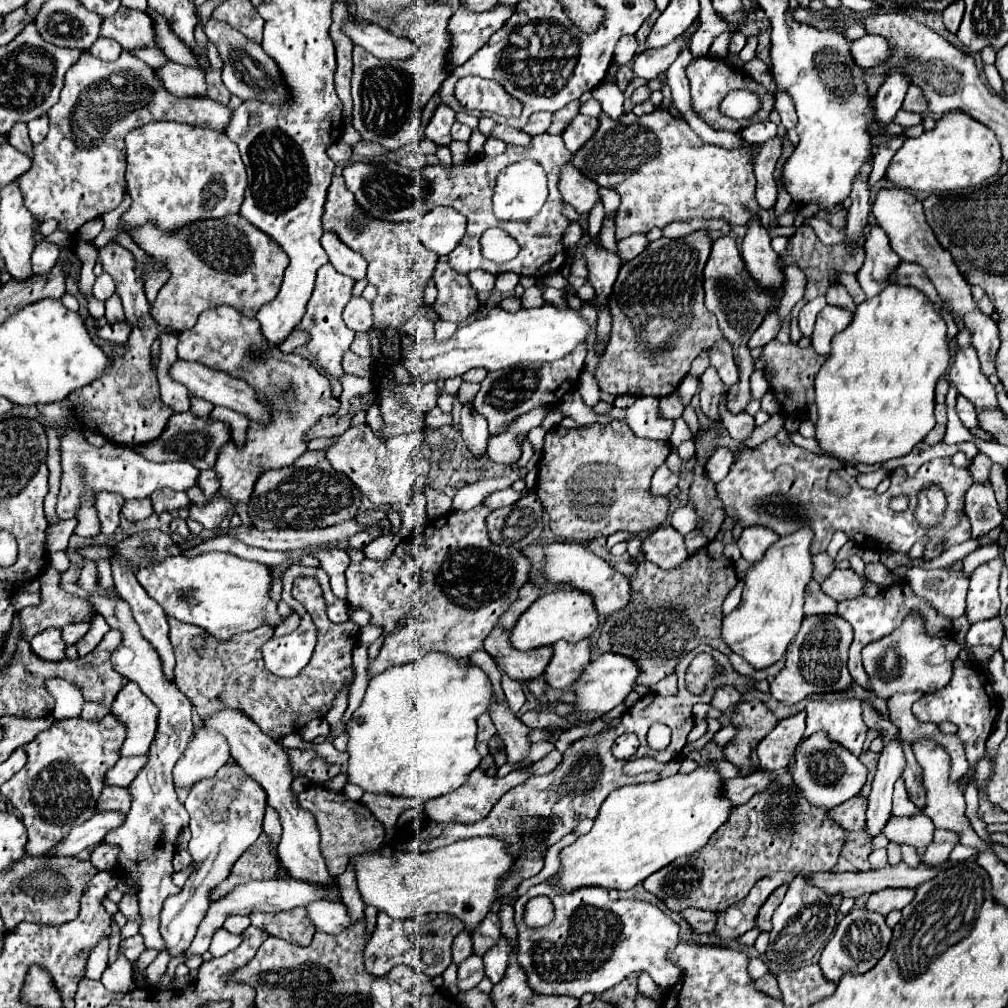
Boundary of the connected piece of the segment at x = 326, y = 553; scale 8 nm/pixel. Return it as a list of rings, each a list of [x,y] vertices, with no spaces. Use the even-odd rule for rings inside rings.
[[[319,547],[311,551],[315,559],[319,559],[321,567],[327,571],[331,577],[331,589],[339,599],[347,597],[347,587],[345,587],[345,569],[349,567],[349,555],[339,549],[339,547]]]

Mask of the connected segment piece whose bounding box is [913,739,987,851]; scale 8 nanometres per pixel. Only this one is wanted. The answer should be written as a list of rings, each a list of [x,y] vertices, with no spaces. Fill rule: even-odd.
[[[919,739],[917,743],[913,743],[913,753],[915,753],[919,765],[923,767],[923,785],[927,789],[927,807],[923,813],[935,823],[935,827],[945,827],[945,829],[959,833],[961,845],[977,847],[979,851],[983,851],[987,847],[987,843],[977,837],[977,833],[971,829],[969,819],[965,817],[963,789],[959,785],[949,785],[949,761],[951,759],[949,759],[947,751],[943,751],[943,747],[939,747],[937,743],[931,743],[929,739]]]

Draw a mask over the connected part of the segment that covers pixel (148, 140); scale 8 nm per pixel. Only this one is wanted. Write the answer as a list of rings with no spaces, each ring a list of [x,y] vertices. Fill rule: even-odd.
[[[153,121],[129,131],[125,149],[125,177],[133,203],[129,211],[123,213],[121,225],[155,221],[161,229],[173,231],[191,221],[239,213],[247,187],[247,173],[239,149],[225,133],[175,121]]]

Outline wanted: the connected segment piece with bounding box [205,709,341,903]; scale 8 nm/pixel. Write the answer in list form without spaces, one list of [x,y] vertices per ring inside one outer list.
[[[225,709],[225,711],[219,711],[213,717],[205,719],[205,723],[207,723],[207,727],[219,731],[227,739],[227,743],[231,747],[233,761],[239,763],[265,789],[267,805],[271,805],[279,813],[279,819],[281,819],[281,825],[283,825],[283,837],[279,841],[279,859],[285,865],[285,869],[289,871],[291,879],[299,879],[299,881],[323,887],[327,891],[325,899],[339,903],[341,895],[339,895],[337,883],[329,875],[325,859],[319,851],[319,829],[317,829],[315,817],[307,809],[299,807],[297,795],[291,791],[293,773],[291,773],[291,763],[289,763],[287,751],[277,741],[273,741],[269,735],[265,735],[241,711]]]

